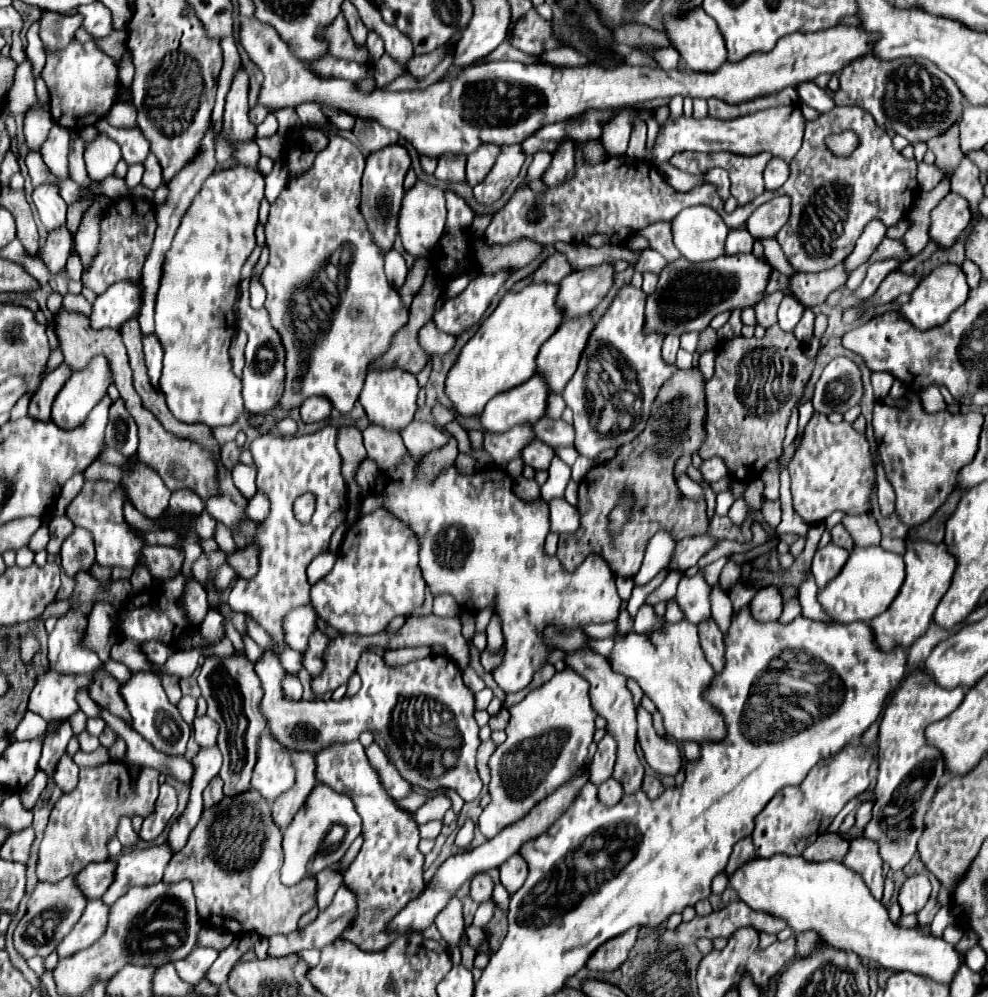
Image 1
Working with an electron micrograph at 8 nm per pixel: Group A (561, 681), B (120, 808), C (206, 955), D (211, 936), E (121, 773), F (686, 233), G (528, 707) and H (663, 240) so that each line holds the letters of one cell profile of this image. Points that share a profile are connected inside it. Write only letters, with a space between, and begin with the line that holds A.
A G
B E
C
D
F
H

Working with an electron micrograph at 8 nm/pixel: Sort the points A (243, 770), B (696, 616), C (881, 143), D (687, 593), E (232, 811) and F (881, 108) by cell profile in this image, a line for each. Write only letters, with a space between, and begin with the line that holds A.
A
B D
C
E
F

